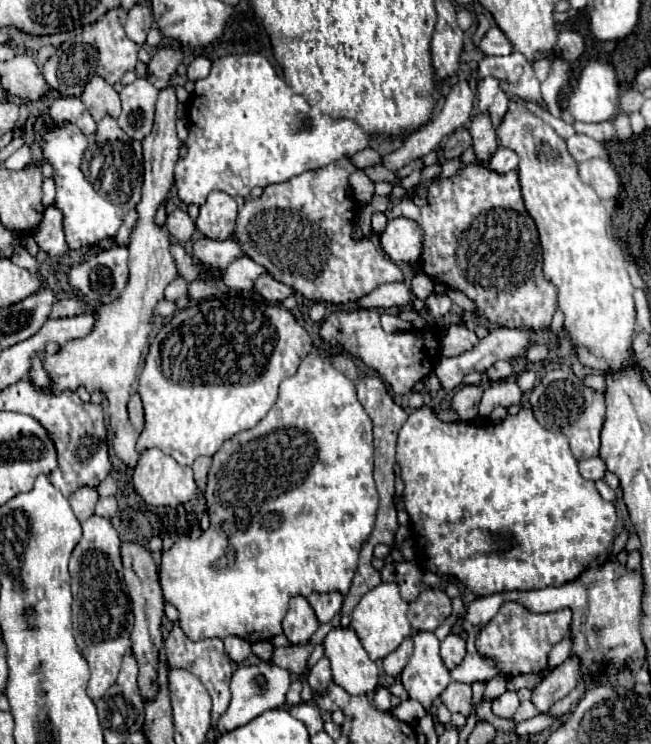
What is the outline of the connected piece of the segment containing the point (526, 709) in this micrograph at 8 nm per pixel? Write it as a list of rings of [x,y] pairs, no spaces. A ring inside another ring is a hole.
[[[523,701],[521,705],[519,705],[519,709],[517,709],[517,713],[511,717],[515,723],[521,723],[521,721],[527,721],[527,719],[531,719],[531,717],[535,717],[535,715],[539,715],[539,711],[535,709],[535,705],[531,703],[531,701]]]

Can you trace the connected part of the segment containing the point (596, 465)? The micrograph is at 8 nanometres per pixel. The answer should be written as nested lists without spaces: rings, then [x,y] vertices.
[[[591,457],[591,459],[585,459],[585,461],[579,461],[579,471],[581,471],[583,479],[597,481],[597,479],[603,479],[605,465],[599,457]]]

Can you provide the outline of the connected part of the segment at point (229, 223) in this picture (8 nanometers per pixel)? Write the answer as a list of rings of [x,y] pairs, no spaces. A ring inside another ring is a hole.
[[[213,191],[207,197],[207,203],[199,209],[199,217],[195,221],[197,229],[209,239],[227,239],[235,229],[237,203],[223,191]]]

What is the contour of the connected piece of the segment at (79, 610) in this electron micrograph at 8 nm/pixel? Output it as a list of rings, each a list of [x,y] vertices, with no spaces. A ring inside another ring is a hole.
[[[91,515],[83,525],[83,537],[73,549],[69,561],[71,591],[73,591],[73,629],[79,653],[85,657],[91,679],[87,695],[97,701],[117,681],[121,659],[131,647],[133,607],[123,583],[121,563],[121,537],[109,519]]]

